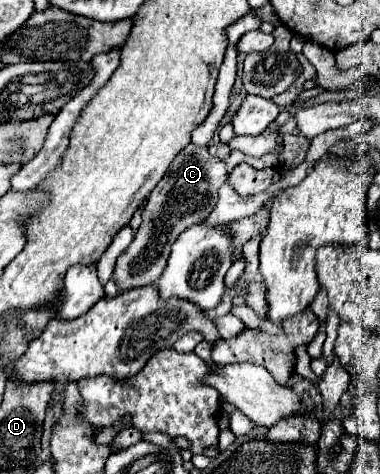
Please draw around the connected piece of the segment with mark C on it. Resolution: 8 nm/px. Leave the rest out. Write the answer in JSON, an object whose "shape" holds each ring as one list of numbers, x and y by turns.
{"shape":[[189,143,171,163,165,177,157,183,157,187,149,195,149,203,143,209,143,223,137,229,135,241,129,245,129,249,117,259,115,265,115,281,119,285,119,291,131,289,131,287,143,287,153,285,159,275,165,269,165,263,171,253,173,241,185,231,187,227,201,223,217,205,217,191,227,181,229,171,237,165,237,157,231,165,231,161,221,161,209,155,207,147,199,147]]}

